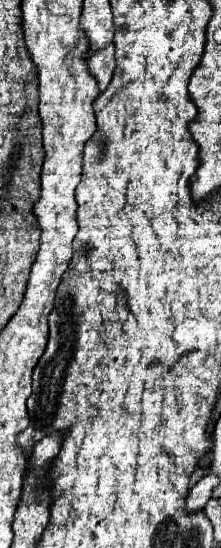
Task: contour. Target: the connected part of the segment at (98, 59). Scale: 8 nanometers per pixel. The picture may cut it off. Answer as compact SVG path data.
M106 45L104 49L100 49L98 53L92 53L92 57L88 57L88 67L90 73L98 79L100 83L100 91L104 91L112 79L116 61L114 61L114 45Z

